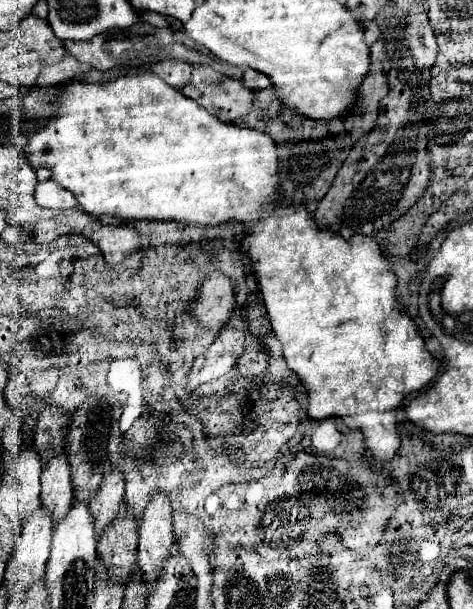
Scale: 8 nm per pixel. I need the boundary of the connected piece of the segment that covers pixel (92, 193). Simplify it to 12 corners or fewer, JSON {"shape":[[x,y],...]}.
{"shape":[[158,75],[24,153],[94,217],[238,221],[308,417],[364,455],[438,361],[374,235],[276,207],[270,135]]}

